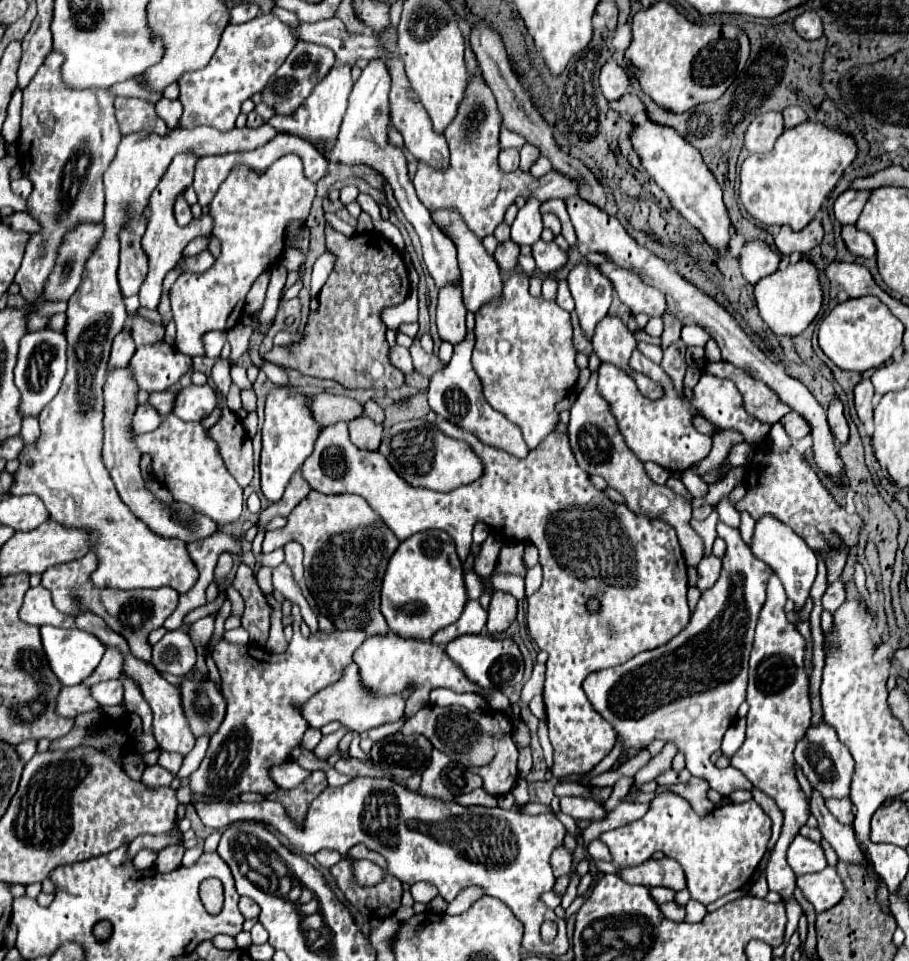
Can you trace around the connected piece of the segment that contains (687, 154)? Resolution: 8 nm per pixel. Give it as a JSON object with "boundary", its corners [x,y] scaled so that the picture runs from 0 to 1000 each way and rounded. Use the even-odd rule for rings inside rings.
{"boundary":[[[719,126],[697,130],[693,138],[693,149],[702,159],[706,174],[735,203],[739,215],[770,240],[770,245],[790,265],[799,265],[805,232],[799,215],[794,213],[794,197],[785,188],[779,174],[774,172],[772,161],[759,149],[755,149],[752,143],[748,143],[739,132]]]}

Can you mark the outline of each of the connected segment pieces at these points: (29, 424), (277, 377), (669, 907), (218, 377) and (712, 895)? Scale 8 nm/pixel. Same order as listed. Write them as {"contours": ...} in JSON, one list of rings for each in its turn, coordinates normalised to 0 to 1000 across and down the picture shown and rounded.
{"contours":[[[[29,434],[29,436],[24,436],[22,455],[24,455],[26,463],[35,463],[35,461],[42,459],[42,455],[44,455],[44,443],[40,434]]],[[[288,374],[288,382],[286,382],[293,390],[295,390],[295,394],[299,396],[299,399],[306,399],[306,401],[315,401],[315,394],[310,394],[310,384],[306,382],[306,380],[301,380],[301,378],[295,378],[293,374]]],[[[735,938],[735,940],[728,940],[726,942],[726,948],[739,956],[739,958],[750,958],[755,954],[755,944],[752,942],[746,942],[744,938]]],[[[240,374],[238,380],[233,382],[233,396],[238,399],[238,405],[244,409],[244,415],[249,413],[253,401],[255,401],[255,394],[253,394],[253,388],[251,388],[251,376],[249,374]]],[[[730,823],[715,834],[715,842],[706,852],[673,863],[673,896],[693,902],[728,886],[750,900],[761,935],[779,942],[803,927],[816,925],[827,915],[845,883],[845,875],[847,850],[832,834],[805,838],[805,854],[785,854],[783,848],[766,848],[752,829]]]]}

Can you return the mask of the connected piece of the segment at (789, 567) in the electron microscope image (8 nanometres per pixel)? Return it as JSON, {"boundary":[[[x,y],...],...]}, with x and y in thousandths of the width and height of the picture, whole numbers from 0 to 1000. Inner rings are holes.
{"boundary":[[[838,536],[829,548],[829,559],[827,559],[827,575],[840,584],[843,588],[847,588],[854,598],[858,600],[867,623],[876,627],[876,634],[880,634],[884,630],[884,625],[891,619],[891,611],[898,602],[898,580],[895,573],[887,567],[887,563],[882,559],[878,559],[867,546],[862,546],[858,540],[849,538],[849,536]]]}

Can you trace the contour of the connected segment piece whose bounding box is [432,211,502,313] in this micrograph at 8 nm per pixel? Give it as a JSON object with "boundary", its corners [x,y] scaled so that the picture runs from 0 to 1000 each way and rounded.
{"boundary":[[[482,220],[475,224],[475,228],[499,251],[499,255],[504,259],[504,274],[506,274],[506,286],[508,286],[508,309],[510,309],[513,322],[517,326],[526,326],[530,317],[552,309],[552,288],[550,288],[550,280],[548,280],[543,267],[539,267],[535,263],[535,259],[530,257],[530,253],[526,251],[526,247],[521,247],[521,242],[517,242],[517,238],[510,236],[504,222]]]}

